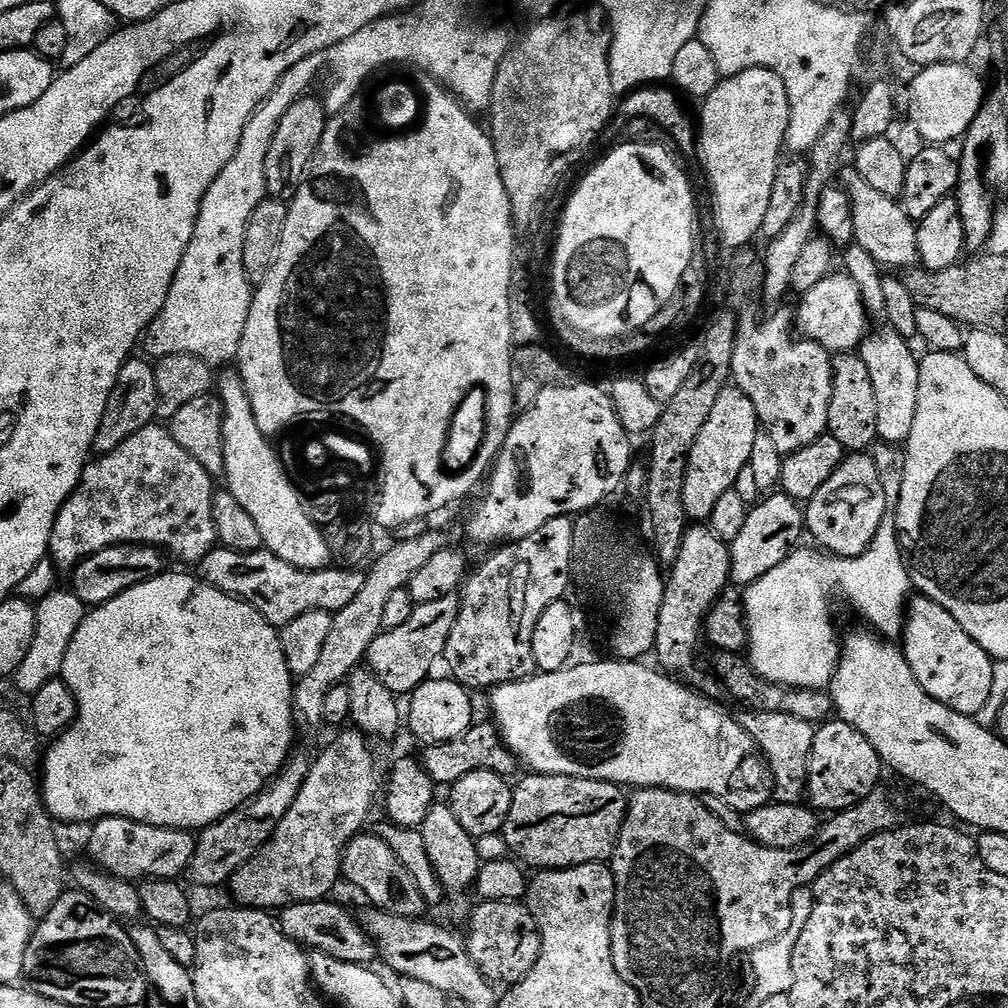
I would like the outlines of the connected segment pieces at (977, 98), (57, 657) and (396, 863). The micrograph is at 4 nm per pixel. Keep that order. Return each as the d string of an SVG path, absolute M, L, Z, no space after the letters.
M930 64L919 69L920 72L912 80L908 88L908 116L916 127L918 135L924 139L923 143L928 146L948 146L951 140L959 141L967 132L970 122L978 114L981 104L986 95L986 84L980 81L980 76L974 69L963 64Z
M71 590L52 592L38 600L34 642L30 646L30 654L26 654L14 677L18 690L29 694L37 692L46 686L46 682L57 679L63 673L66 650L70 650L70 642L74 642L74 634L78 634L78 626L82 626L85 615L86 605Z
M371 834L355 836L344 847L344 856L340 859L340 871L343 879L349 880L369 900L367 903L371 907L411 920L425 915L426 903L414 878L399 860L398 854L394 854L382 838Z

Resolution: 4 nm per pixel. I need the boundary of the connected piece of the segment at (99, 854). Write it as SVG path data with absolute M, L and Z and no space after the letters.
M107 816L91 825L88 836L88 852L91 863L123 880L176 880L188 871L188 863L194 858L197 837L183 828L159 828L142 822L127 820L121 816Z

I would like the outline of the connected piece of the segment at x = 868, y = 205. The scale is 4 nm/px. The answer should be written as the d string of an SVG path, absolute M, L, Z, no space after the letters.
M844 166L839 169L838 184L852 203L856 243L860 244L885 269L911 269L918 260L917 221L911 220L904 213L899 199L882 194L882 190L874 190L874 186L870 186L870 182L866 182L866 178L862 178L862 174L858 174L854 166L848 168Z

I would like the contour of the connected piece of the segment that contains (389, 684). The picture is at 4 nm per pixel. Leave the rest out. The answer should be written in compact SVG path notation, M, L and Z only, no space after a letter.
M459 595L438 598L438 602L417 604L414 614L410 614L403 626L389 628L370 642L366 657L368 671L375 674L386 690L396 693L397 697L407 697L433 675L432 667L441 663L450 630L454 630L454 622L458 622L459 609Z

